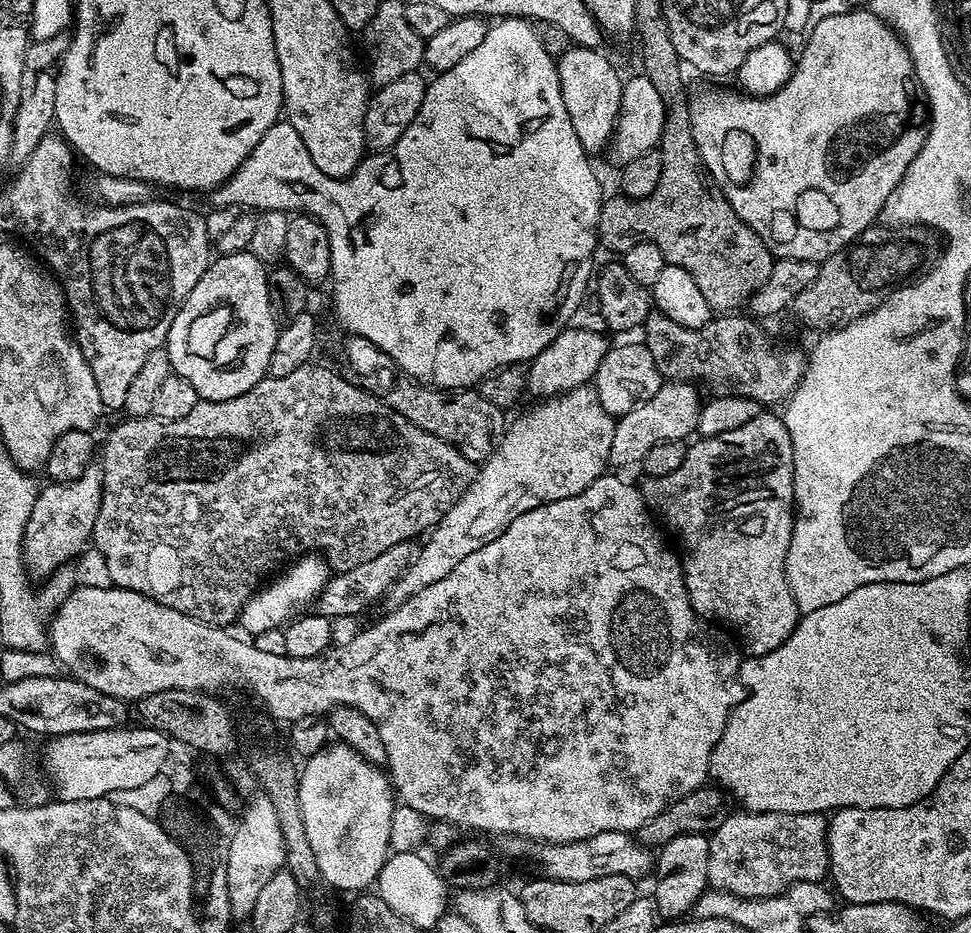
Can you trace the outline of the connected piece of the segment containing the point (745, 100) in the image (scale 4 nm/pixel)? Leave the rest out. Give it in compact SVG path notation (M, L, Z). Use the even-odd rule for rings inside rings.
M798 56L792 69L792 76L772 96L749 96L739 91L723 92L720 88L708 88L691 97L689 112L692 123L694 142L704 159L704 165L710 170L710 174L716 179L724 197L734 206L738 218L746 222L762 238L773 257L779 259L806 259L817 262L828 260L835 252L842 252L853 240L857 240L867 228L877 223L878 217L883 213L890 194L902 182L910 162L922 150L926 132L904 132L904 136L896 136L896 132L888 132L884 136L884 128L880 128L880 136L872 136L868 128L848 128L848 120L836 128L836 124L824 124L824 100L820 100L820 68L808 68L808 76L804 76L804 68L808 68L808 56Z

